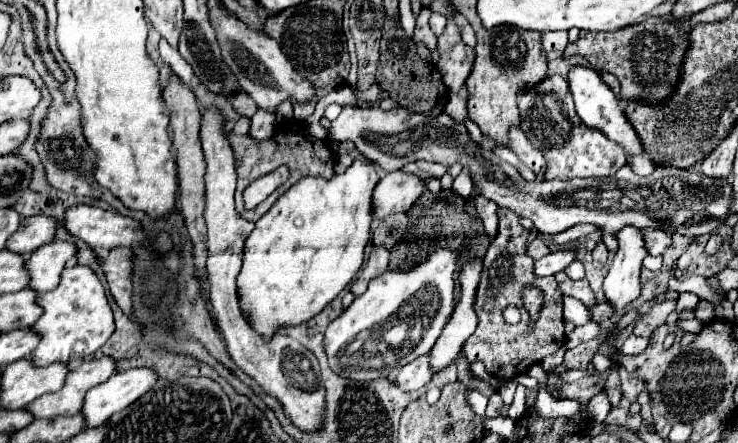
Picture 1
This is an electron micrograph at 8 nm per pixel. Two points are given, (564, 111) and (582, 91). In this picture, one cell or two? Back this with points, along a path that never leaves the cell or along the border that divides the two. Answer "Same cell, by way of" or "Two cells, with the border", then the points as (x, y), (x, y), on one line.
Two cells, with the border (568, 79), (578, 117), (588, 126), (588, 129), (600, 130), (607, 138), (610, 138), (610, 141), (615, 141), (616, 145), (619, 145), (627, 155)

